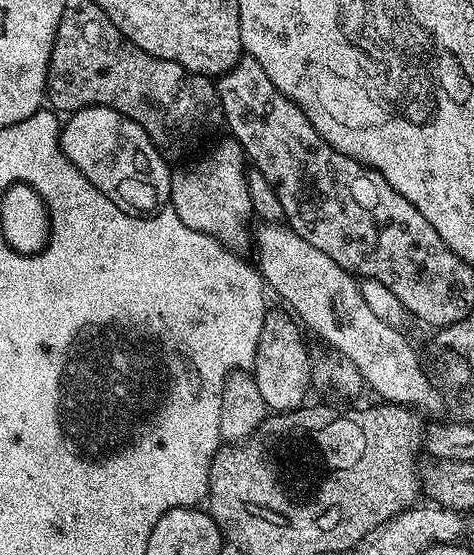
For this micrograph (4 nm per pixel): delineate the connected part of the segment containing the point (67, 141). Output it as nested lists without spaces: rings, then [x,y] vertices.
[[[91,105],[71,114],[63,122],[60,131],[60,150],[64,152],[66,159],[70,159],[70,163],[74,163],[74,167],[78,167],[78,171],[82,171],[82,175],[86,175],[88,182],[98,187],[100,194],[123,213],[151,215],[169,204],[173,172],[169,162],[156,150],[150,135],[146,135],[146,131],[142,131],[142,127],[134,123],[134,119],[110,107]]]

